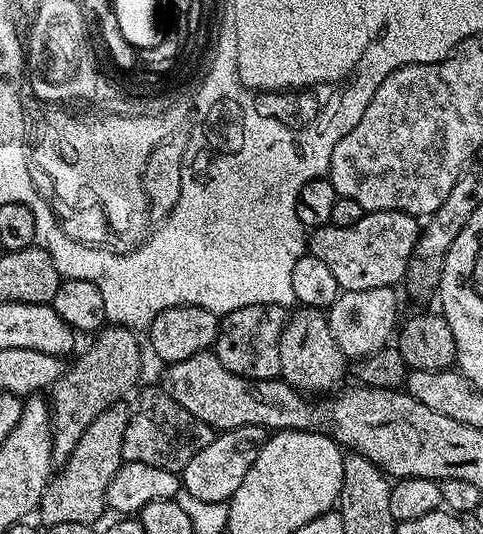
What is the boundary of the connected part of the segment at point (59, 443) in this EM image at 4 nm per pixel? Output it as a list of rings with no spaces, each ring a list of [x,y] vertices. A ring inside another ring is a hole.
[[[123,325],[103,328],[93,338],[95,341],[91,343],[90,350],[71,369],[69,366],[49,390],[55,466],[60,467],[67,461],[76,443],[80,443],[80,435],[88,431],[92,419],[96,419],[96,415],[104,415],[108,407],[119,404],[122,396],[137,383],[142,373],[142,345],[138,337],[135,330],[125,329]]]

